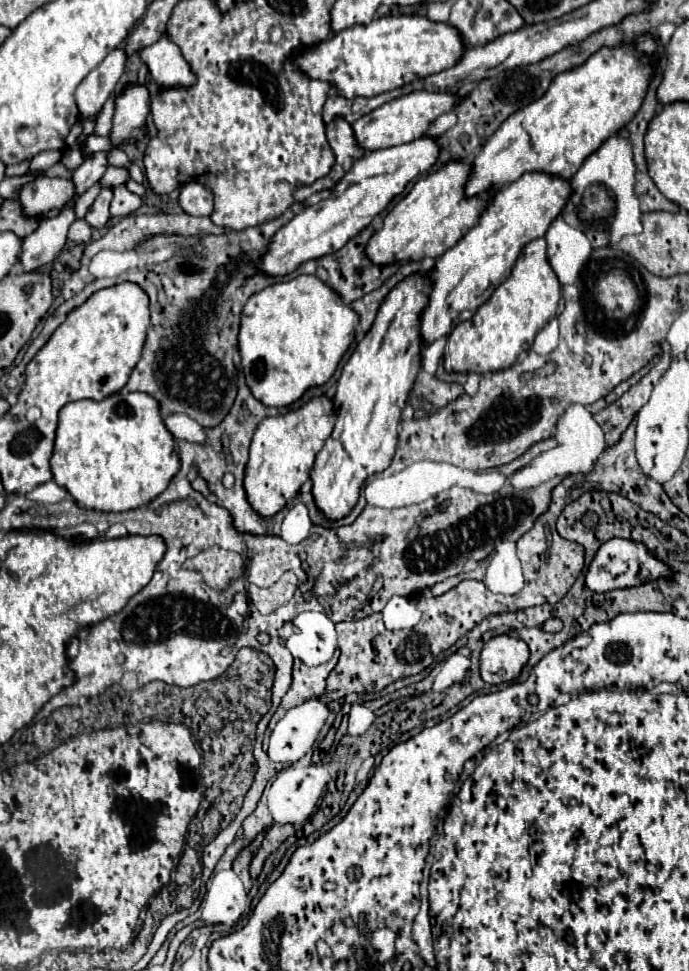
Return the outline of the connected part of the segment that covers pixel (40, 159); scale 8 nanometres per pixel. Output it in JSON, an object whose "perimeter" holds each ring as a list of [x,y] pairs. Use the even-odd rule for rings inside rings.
{"perimeter":[[[63,148],[61,150],[45,150],[45,152],[39,152],[37,156],[33,156],[29,170],[43,170],[45,172],[53,164],[57,164],[61,160],[61,156],[63,156]]]}

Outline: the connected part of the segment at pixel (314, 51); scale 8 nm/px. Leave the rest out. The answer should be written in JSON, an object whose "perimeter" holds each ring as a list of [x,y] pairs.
{"perimeter":[[[401,14],[401,16],[375,18],[373,22],[369,22],[365,26],[347,28],[309,50],[297,52],[295,62],[311,78],[331,82],[333,88],[341,96],[357,98],[357,96],[377,96],[377,94],[401,88],[401,86],[413,82],[415,78],[425,78],[425,76],[443,72],[443,70],[451,68],[451,64],[455,64],[455,60],[459,60],[459,56],[463,56],[465,50],[467,48],[463,48],[463,40],[459,40],[459,32],[455,32],[455,28],[451,28],[451,24],[431,22],[427,16],[421,16],[421,14],[409,14],[409,16]]]}

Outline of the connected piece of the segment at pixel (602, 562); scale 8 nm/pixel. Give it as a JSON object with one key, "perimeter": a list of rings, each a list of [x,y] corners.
{"perimeter":[[[611,538],[597,550],[595,558],[591,560],[585,576],[585,584],[593,592],[609,592],[617,588],[633,588],[633,586],[639,586],[641,582],[657,580],[663,576],[671,580],[671,568],[667,568],[667,564],[663,564],[663,560],[659,560],[643,542]]]}

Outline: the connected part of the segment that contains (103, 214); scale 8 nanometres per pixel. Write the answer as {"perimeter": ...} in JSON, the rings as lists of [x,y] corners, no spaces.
{"perimeter":[[[103,188],[101,194],[97,196],[97,200],[93,202],[93,206],[89,208],[91,212],[87,212],[87,216],[85,216],[85,220],[87,220],[89,226],[103,228],[107,224],[107,220],[111,218],[111,214],[109,214],[111,200],[113,200],[113,190],[111,188]]]}

